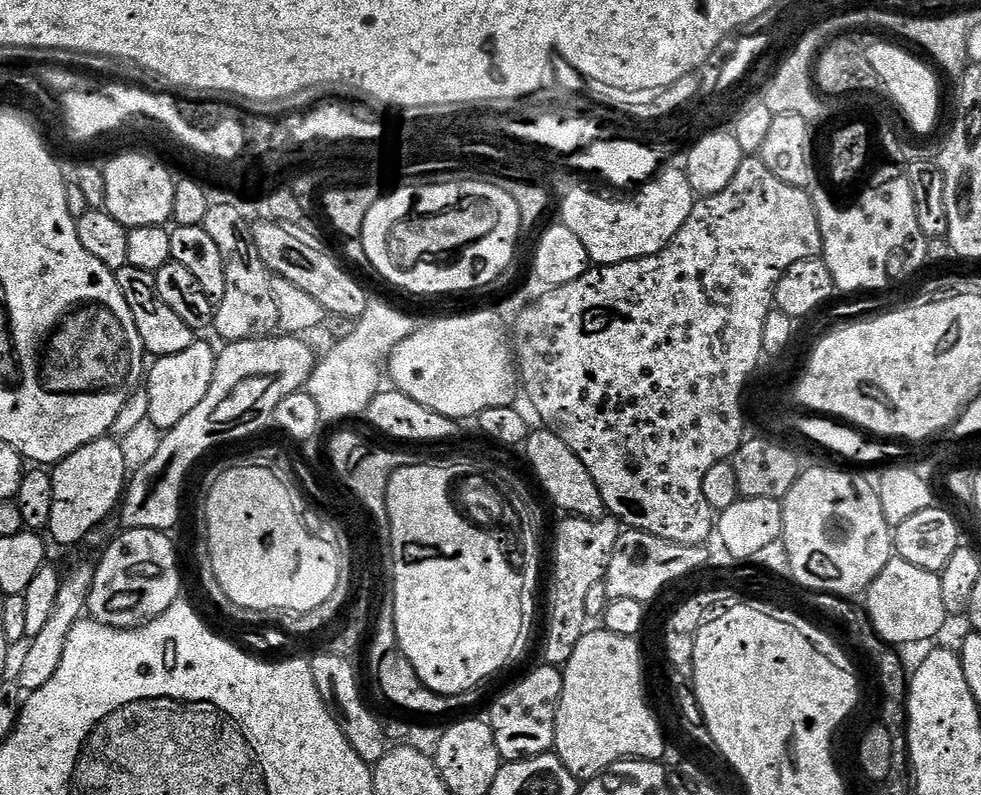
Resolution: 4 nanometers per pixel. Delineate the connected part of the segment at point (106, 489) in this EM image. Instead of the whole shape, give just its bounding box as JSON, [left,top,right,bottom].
[46,438,130,544]

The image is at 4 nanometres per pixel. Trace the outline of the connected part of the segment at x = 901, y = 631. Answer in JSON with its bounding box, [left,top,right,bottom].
[866,558,950,646]

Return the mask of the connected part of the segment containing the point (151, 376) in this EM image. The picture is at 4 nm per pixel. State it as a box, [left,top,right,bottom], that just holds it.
[146,342,214,430]

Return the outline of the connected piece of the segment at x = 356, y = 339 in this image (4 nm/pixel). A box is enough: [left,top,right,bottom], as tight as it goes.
[306,299,418,422]

